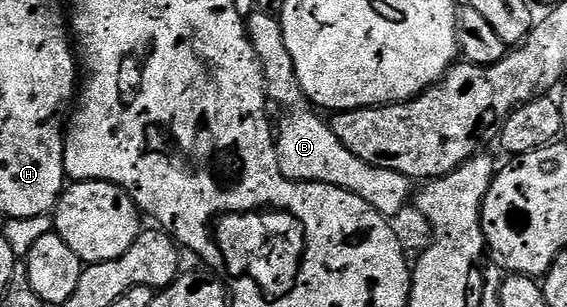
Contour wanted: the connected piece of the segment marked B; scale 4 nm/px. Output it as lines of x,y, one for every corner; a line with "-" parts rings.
308,110
293,111
282,121
281,127
279,123
275,142
283,177
302,183
326,183
347,189
363,197
367,205
386,217
410,206
415,191
414,180
408,179
403,173
395,173
395,169
379,169
379,165
367,165
367,161
359,161
359,157
355,157
355,153
351,153
351,149
347,149
339,137
335,137
332,126
326,120
324,123
316,110

